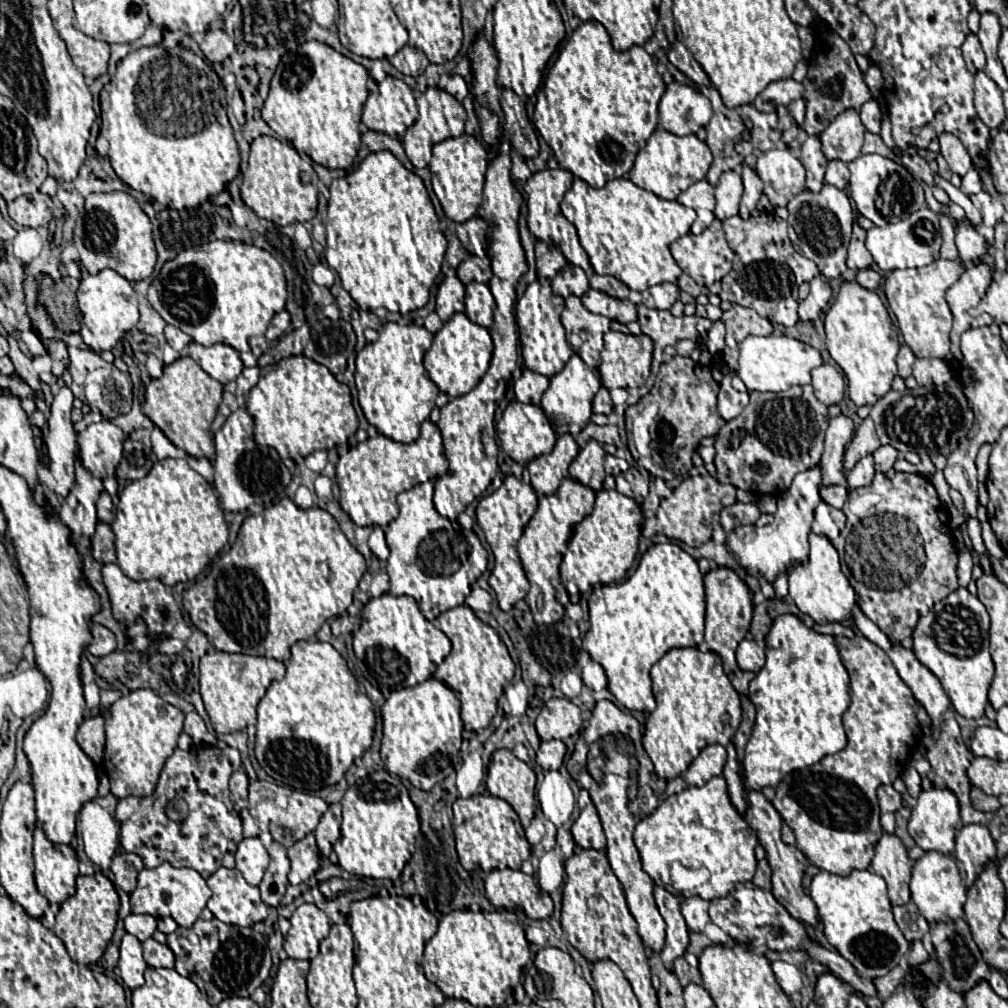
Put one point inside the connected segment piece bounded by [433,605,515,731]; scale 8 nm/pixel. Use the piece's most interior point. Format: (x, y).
(483, 667)

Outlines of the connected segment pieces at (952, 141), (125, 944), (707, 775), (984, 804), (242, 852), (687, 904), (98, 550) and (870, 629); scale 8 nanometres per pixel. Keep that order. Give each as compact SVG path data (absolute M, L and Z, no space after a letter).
M941 133L939 135L939 145L941 145L941 155L945 157L945 161L949 163L951 171L957 173L957 175L965 175L971 167L973 167L973 161L965 149L965 145L959 141L957 135L953 133Z
M129 933L123 935L121 941L121 957L119 957L119 977L125 981L129 989L137 989L143 985L143 971L147 969L147 963L143 959L141 941Z
M707 745L697 759L693 759L693 763L689 765L689 769L683 773L683 779L687 785L695 785L701 787L703 783L707 783L711 777L721 775L723 765L725 765L727 753L725 747L721 745Z
M979 787L971 789L971 803L977 811L997 811L999 809L997 797L991 797L991 795L983 793Z
M259 837L243 839L239 843L237 853L235 853L235 867L243 873L243 877L249 885L261 883L267 865L269 865L269 855Z
M693 895L693 897L685 897L681 901L681 913L685 917L685 923L691 931L703 931L705 925L709 923L709 913L707 913L709 901Z
M97 521L97 529L91 537L93 541L93 557L101 563L115 563L115 535L111 531L111 525Z
M855 605L851 613L853 613L853 627L857 633L865 635L869 641L879 645L883 651L889 651L893 647L893 641L859 609L859 605Z

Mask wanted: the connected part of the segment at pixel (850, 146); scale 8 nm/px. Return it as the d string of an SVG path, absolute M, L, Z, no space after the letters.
M845 109L839 113L819 135L823 143L823 153L827 159L839 157L841 161L853 161L861 153L865 127L855 109Z

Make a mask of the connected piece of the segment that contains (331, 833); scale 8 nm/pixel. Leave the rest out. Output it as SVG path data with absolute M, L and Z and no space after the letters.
M331 803L327 813L323 813L315 837L317 837L317 847L323 855L323 859L329 857L333 843L339 839L339 821L341 821L341 803Z

